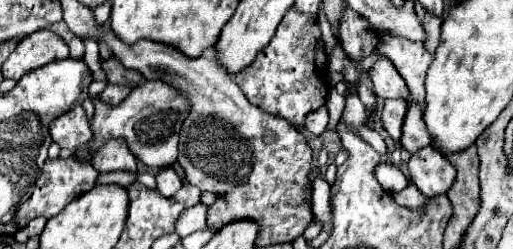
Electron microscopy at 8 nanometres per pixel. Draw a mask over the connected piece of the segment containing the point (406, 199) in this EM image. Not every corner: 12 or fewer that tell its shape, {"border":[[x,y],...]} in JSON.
{"border":[[409,183],[393,199],[407,209],[425,209],[423,197],[415,183]]}

